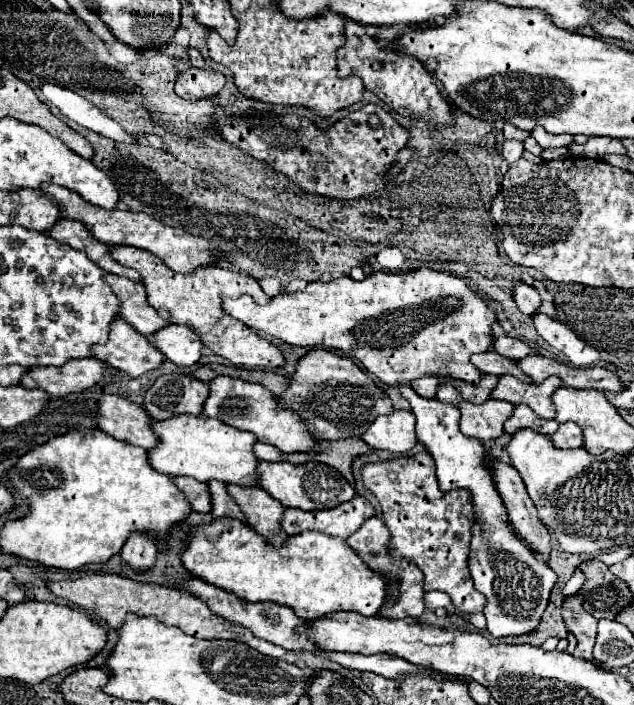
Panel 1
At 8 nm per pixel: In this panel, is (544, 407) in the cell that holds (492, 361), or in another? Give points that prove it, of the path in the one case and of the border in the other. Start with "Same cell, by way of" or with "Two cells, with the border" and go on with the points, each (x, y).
Two cells, with the border (499, 377), (501, 375), (509, 374), (519, 379), (519, 381), (524, 381), (527, 383), (532, 382)

